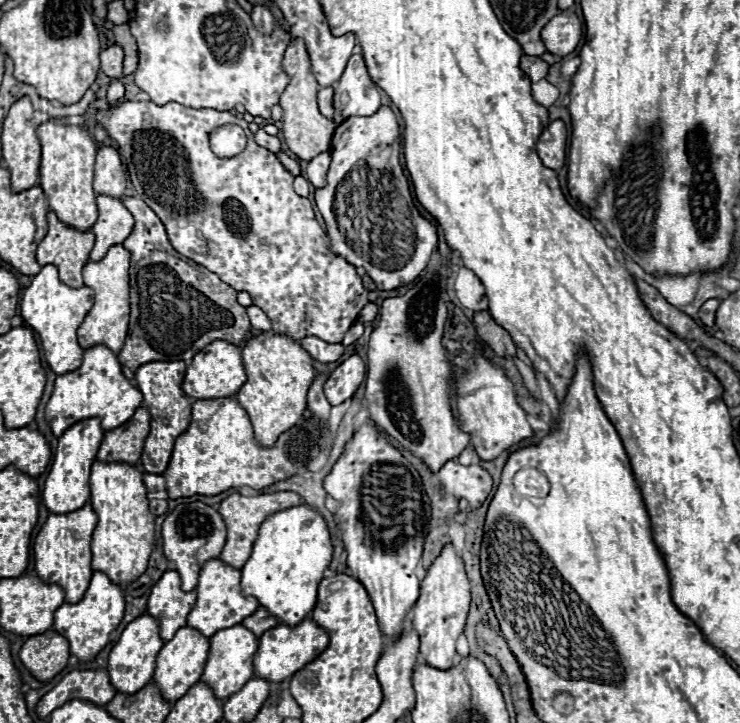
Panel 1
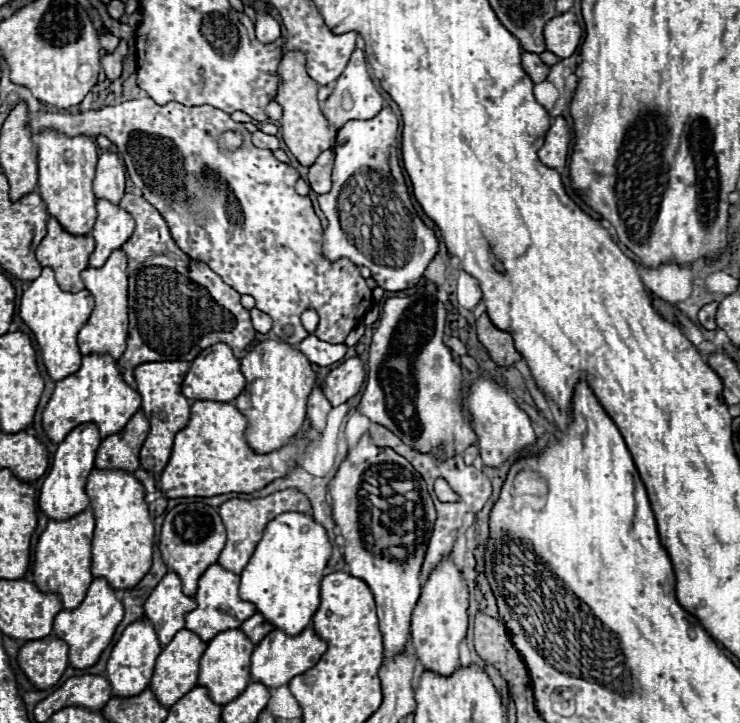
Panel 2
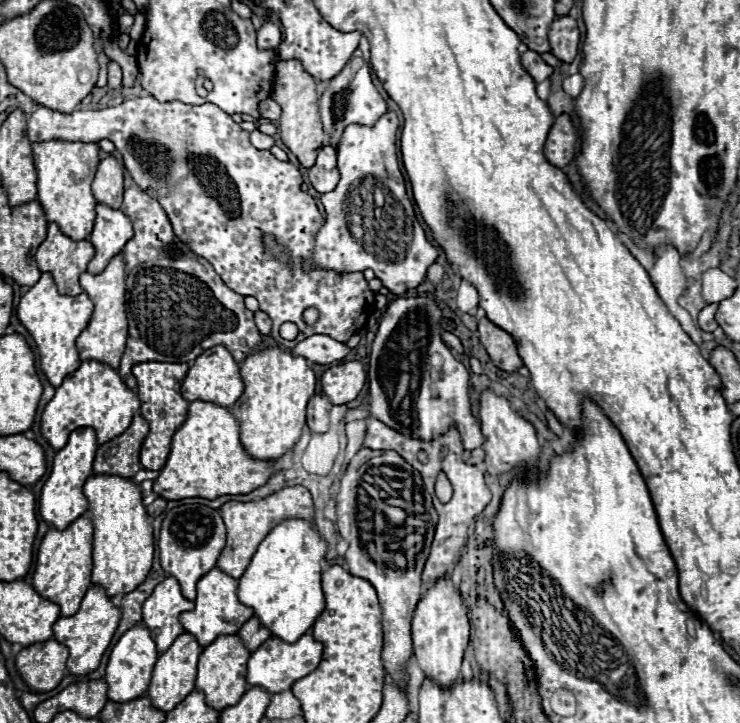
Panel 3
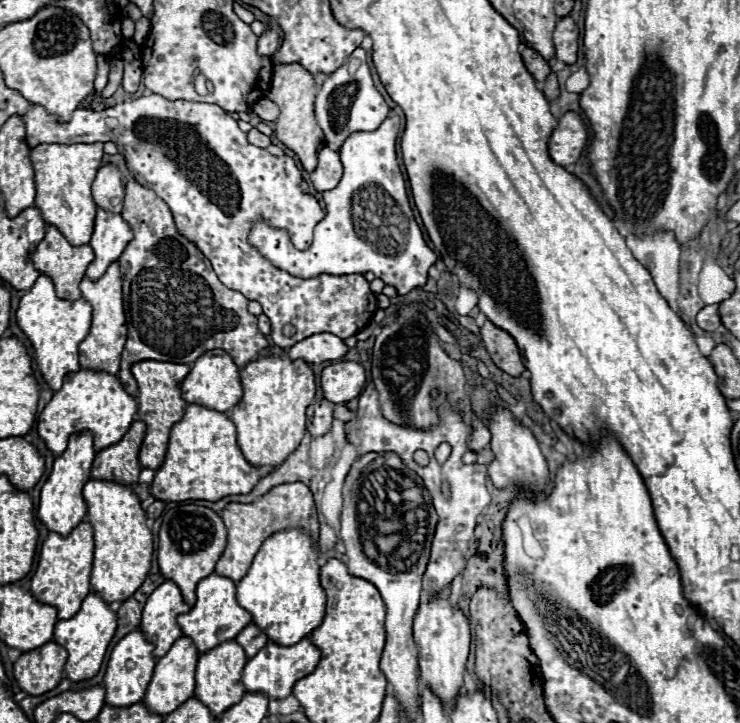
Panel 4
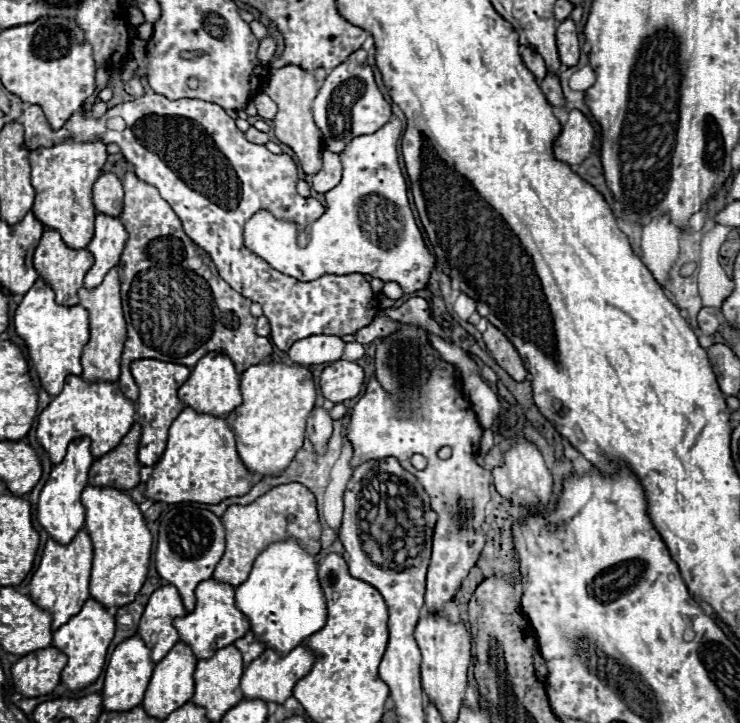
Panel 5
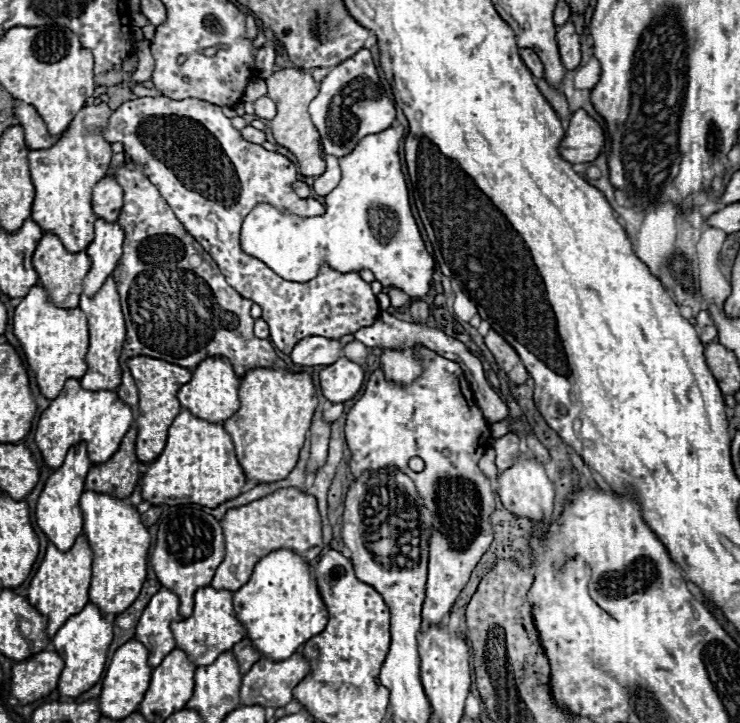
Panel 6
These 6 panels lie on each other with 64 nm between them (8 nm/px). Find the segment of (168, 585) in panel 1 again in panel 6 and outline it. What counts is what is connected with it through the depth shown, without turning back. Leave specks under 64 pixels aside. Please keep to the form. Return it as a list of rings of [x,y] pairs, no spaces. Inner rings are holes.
[[[160,588],[152,596],[152,600],[148,602],[146,610],[138,620],[134,638],[148,648],[150,666],[158,666],[164,660],[164,656],[176,648],[170,624],[182,618],[178,608],[180,608],[178,596],[168,588]]]

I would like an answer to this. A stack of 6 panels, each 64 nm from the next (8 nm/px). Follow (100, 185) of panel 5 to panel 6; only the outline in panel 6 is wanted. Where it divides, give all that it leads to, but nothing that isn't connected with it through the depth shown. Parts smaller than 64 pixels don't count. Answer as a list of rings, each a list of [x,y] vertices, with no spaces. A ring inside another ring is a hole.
[[[104,176],[94,186],[92,208],[98,218],[108,218],[108,222],[114,222],[118,218],[122,208],[122,188],[114,176]]]

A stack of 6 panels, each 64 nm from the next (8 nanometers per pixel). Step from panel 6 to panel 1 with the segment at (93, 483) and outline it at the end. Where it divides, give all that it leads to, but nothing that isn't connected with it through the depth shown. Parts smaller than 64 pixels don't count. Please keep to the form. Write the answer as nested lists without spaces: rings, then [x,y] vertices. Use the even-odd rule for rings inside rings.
[[[140,406],[130,420],[104,432],[102,446],[98,450],[100,462],[128,462],[136,464],[142,448],[144,438],[150,432],[150,414],[144,406]]]

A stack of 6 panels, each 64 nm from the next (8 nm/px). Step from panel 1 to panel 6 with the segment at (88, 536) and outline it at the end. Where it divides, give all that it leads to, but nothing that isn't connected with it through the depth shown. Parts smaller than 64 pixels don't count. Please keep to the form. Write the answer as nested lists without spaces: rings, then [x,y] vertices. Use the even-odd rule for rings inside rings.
[[[84,534],[76,538],[74,546],[68,552],[60,552],[54,544],[48,544],[46,556],[28,586],[30,604],[48,618],[46,626],[48,638],[52,638],[70,616],[78,614],[88,604],[90,580],[92,580],[92,550]]]

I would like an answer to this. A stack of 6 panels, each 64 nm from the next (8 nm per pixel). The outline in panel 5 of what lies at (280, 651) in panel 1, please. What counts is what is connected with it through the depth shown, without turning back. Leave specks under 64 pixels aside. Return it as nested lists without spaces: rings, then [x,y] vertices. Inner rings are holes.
[[[300,644],[296,648],[292,648],[288,654],[278,654],[276,650],[264,650],[256,660],[252,660],[244,674],[242,674],[242,692],[244,692],[244,698],[260,698],[264,702],[278,702],[282,704],[286,698],[292,696],[292,688],[294,684],[304,678],[314,666],[314,652]]]

